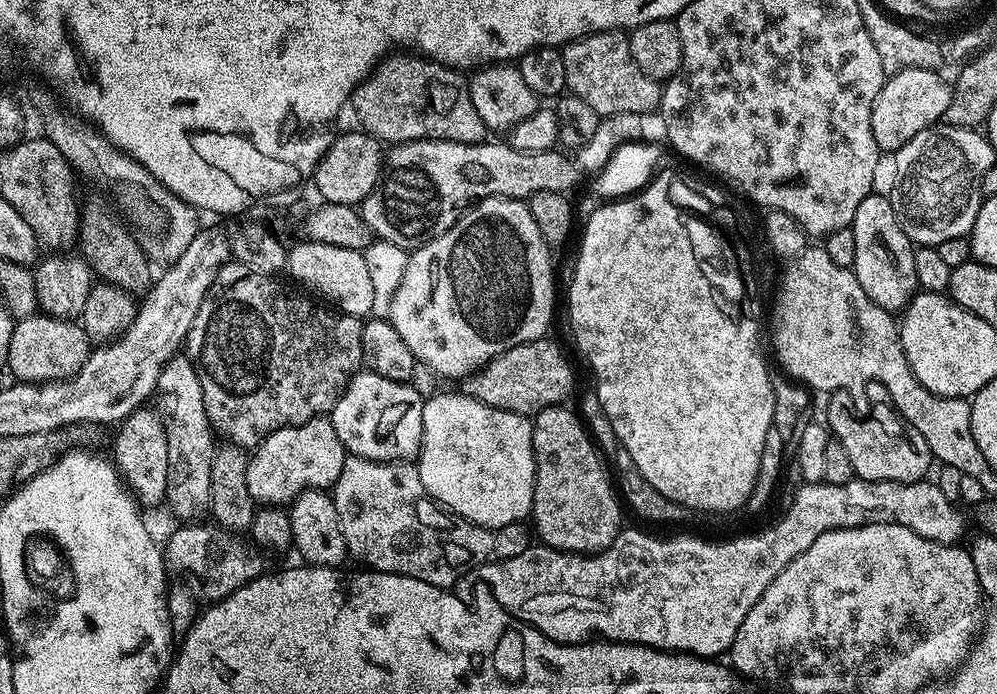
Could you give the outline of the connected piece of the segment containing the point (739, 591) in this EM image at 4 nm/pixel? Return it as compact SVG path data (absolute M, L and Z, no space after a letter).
M854 478L845 484L801 483L799 485L800 489L796 492L796 497L792 500L792 505L788 508L788 513L773 528L768 528L765 532L756 532L753 536L736 536L733 540L724 540L721 544L715 544L712 540L695 540L692 536L676 536L673 540L659 540L658 537L647 536L644 532L622 530L617 534L616 541L604 552L577 554L574 552L559 552L556 548L547 546L529 546L526 550L522 550L522 554L518 554L509 560L480 565L478 575L488 583L488 588L492 591L493 598L496 599L493 601L499 607L509 612L511 616L518 617L522 622L534 626L541 634L549 636L551 640L557 640L560 644L578 644L587 641L591 637L588 636L591 632L597 632L600 635L597 637L603 638L608 642L645 644L648 648L679 650L694 656L720 658L723 652L725 655L731 649L734 638L738 634L738 626L742 626L742 621L745 620L746 614L750 614L750 606L754 606L754 602L758 602L758 598L762 598L766 586L770 586L770 582L774 582L774 578L778 578L778 574L782 574L782 570L787 564L794 562L794 558L798 558L798 554L810 550L810 546L814 546L814 542L818 542L818 538L822 538L822 534L833 532L839 528L857 528L863 524L897 524L898 526L906 526L910 530L914 530L914 534L918 534L922 538L930 538L939 544L956 544L959 541L959 536L964 532L964 516L952 505L955 503L950 497L942 494L939 483L928 483L927 479L916 480L912 484L899 484L898 482L870 482L859 478Z

